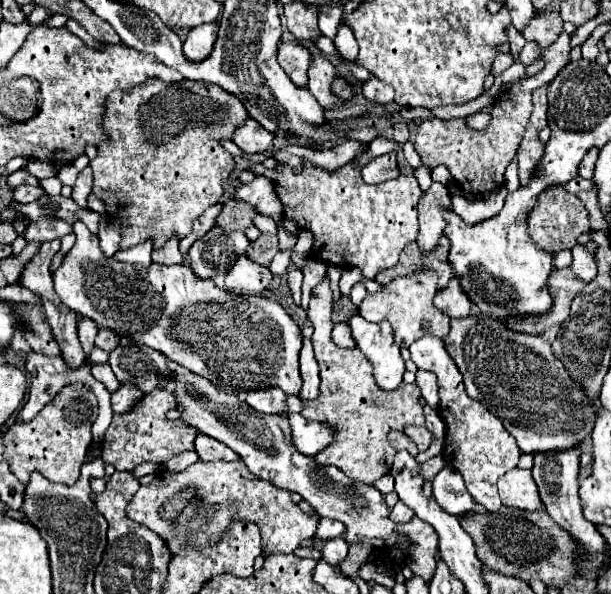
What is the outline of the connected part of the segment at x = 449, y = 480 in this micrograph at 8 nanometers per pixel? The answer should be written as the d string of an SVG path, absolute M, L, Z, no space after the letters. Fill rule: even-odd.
M446 465L432 481L432 495L434 499L454 517L466 513L488 513L487 509L476 502L466 493L462 477Z

